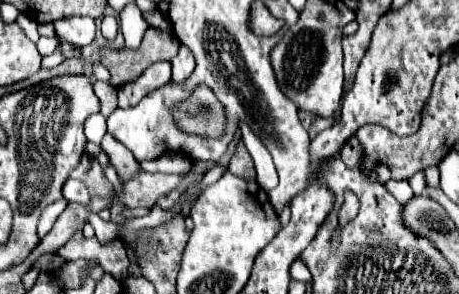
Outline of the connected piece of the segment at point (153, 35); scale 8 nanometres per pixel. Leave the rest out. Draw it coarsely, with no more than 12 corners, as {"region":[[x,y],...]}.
{"region":[[149,28],[137,50],[99,48],[109,84],[121,88],[159,60],[171,62],[179,40]]}

